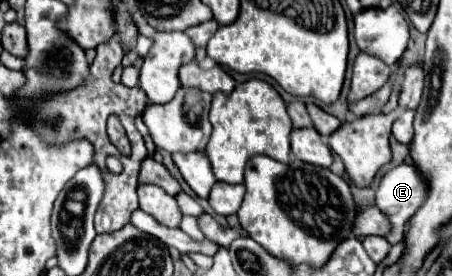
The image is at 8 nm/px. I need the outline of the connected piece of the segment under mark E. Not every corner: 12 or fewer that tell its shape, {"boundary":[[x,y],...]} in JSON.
{"boundary":[[402,163],[382,177],[376,207],[390,219],[390,245],[420,209],[426,183]]}

